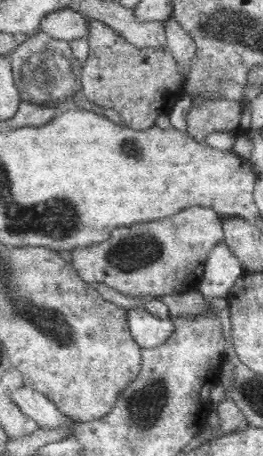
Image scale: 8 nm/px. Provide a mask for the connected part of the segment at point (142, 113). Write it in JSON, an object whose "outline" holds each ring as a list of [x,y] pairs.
{"outline":[[[90,17],[87,21],[89,21],[87,44],[90,46],[90,50],[81,71],[84,97],[101,108],[117,110],[121,116],[119,122],[135,131],[145,131],[156,126],[157,118],[161,114],[170,114],[175,102],[185,93],[185,87],[181,85],[181,71],[179,71],[177,59],[173,57],[171,49],[167,45],[159,48],[136,47],[104,22],[93,20]]]}

